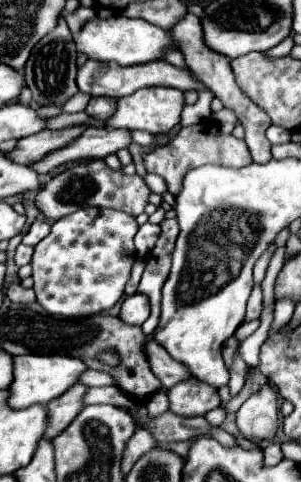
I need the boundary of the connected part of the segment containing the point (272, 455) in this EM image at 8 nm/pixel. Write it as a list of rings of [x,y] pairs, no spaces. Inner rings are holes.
[[[270,444],[270,446],[262,448],[262,452],[264,452],[264,464],[266,466],[274,466],[274,464],[278,464],[284,458],[278,444]]]

